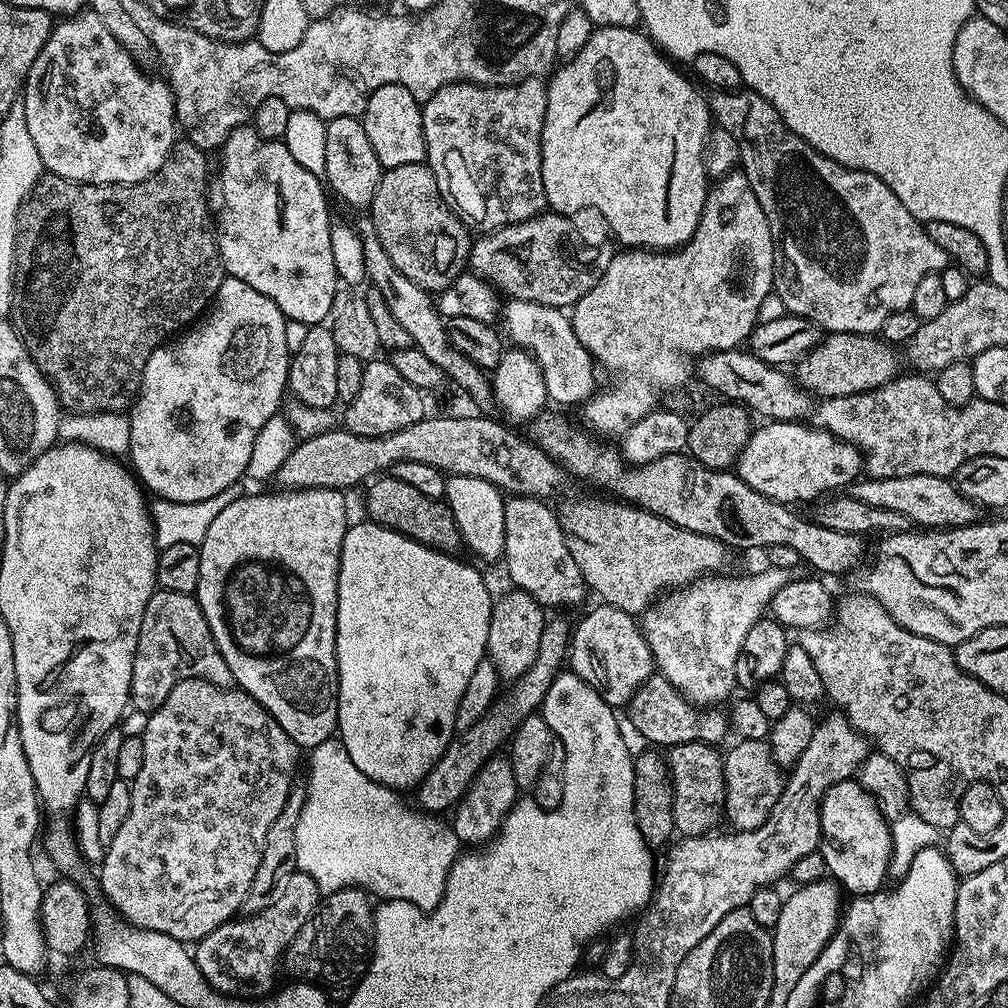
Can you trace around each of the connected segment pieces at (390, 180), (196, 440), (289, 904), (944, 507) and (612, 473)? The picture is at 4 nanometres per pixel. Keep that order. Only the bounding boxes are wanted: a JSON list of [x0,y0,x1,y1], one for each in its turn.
[[370,163,474,292],[127,275,290,502],[194,870,322,998],[851,474,977,530],[530,410,865,576]]

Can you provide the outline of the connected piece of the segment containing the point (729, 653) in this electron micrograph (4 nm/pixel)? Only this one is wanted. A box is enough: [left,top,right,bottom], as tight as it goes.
[642,567,794,706]

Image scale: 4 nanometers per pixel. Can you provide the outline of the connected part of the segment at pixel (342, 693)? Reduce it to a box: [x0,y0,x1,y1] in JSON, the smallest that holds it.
[336,522,494,790]

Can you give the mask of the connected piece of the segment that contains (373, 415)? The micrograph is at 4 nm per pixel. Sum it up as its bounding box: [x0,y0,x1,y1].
[343,359,426,436]

